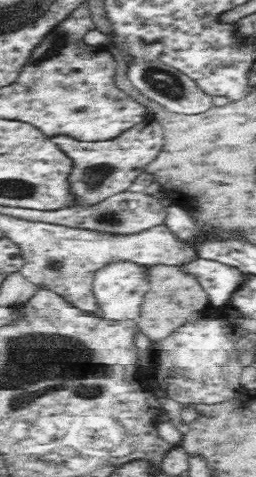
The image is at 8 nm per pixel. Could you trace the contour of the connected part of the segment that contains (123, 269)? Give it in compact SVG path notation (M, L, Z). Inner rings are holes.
M129 262L111 264L99 270L94 277L92 292L95 296L97 309L101 311L101 317L107 322L131 321L140 317L139 310L142 306L144 293L148 290L148 280L143 278L146 266L138 266Z

